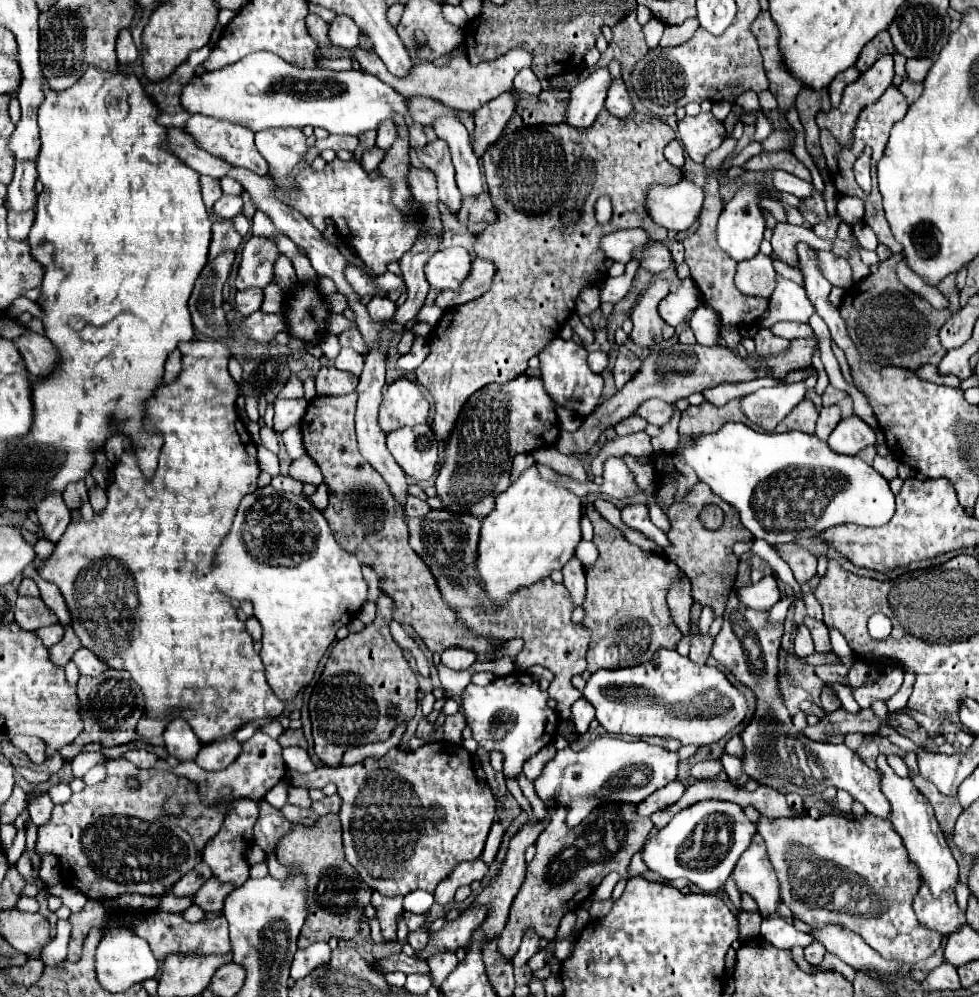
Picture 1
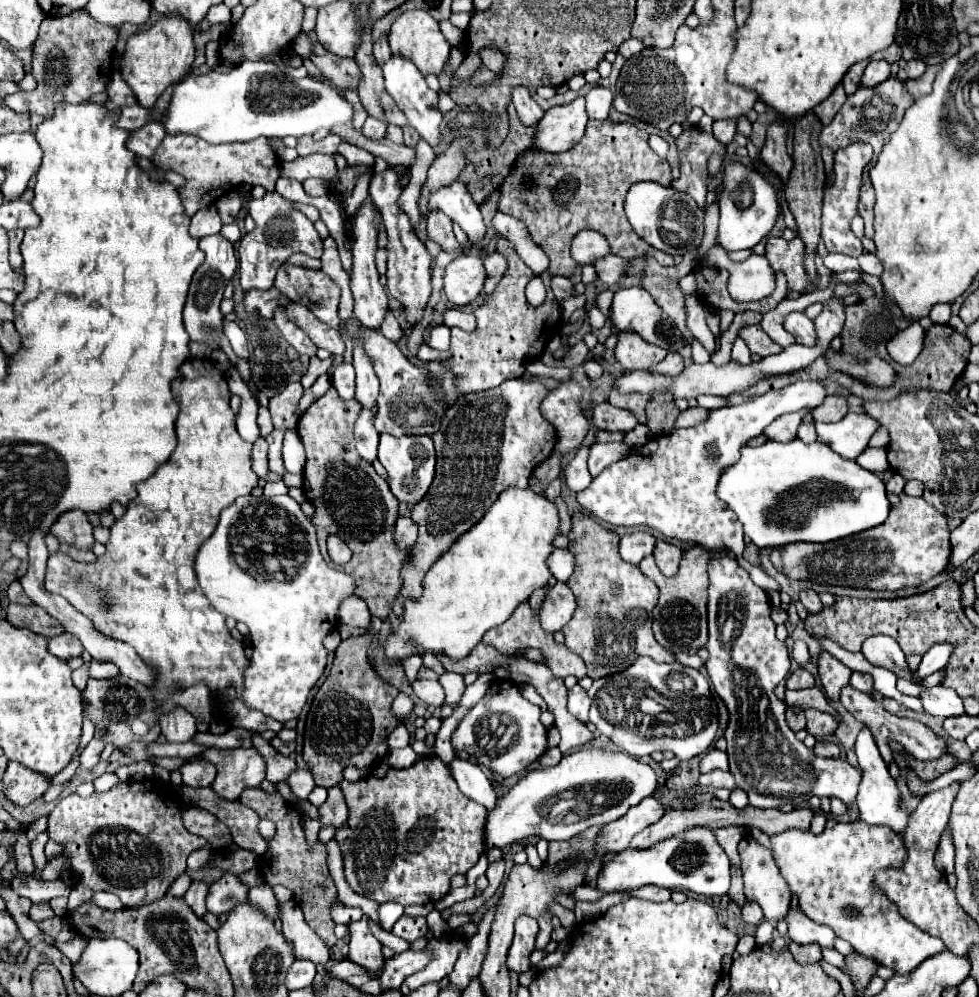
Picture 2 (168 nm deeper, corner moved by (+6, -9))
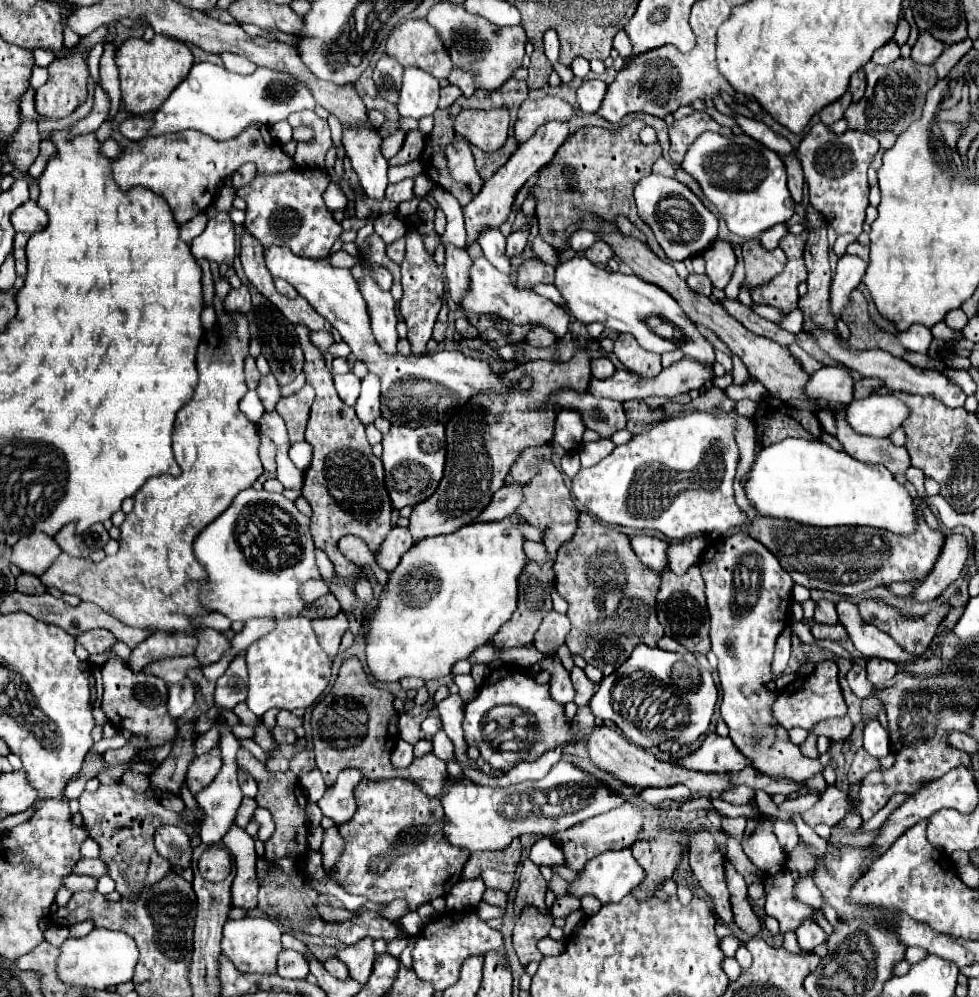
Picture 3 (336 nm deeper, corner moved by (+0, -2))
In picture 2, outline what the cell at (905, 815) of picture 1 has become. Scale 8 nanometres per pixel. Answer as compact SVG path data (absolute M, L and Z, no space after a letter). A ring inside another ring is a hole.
M863 727L857 735L857 741L855 741L855 753L857 753L857 761L859 761L859 767L863 771L863 781L861 781L861 787L859 787L859 795L857 795L857 805L859 805L859 811L861 811L861 819L869 825L887 825L891 827L895 833L903 833L903 829L907 827L907 821L909 821L909 813L903 811L899 807L899 789L893 781L893 777L889 775L889 769L887 769L887 763L883 761L877 745L875 745L875 739L871 735L871 731L866 727Z

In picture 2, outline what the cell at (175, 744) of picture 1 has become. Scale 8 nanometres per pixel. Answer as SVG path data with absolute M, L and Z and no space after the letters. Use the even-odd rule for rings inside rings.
M173 707L171 711L163 713L159 717L159 725L161 725L165 739L171 741L171 743L189 741L197 733L195 717L183 707Z

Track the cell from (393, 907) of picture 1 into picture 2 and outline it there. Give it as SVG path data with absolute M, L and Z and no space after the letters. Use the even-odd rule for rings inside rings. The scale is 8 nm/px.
M363 915L363 919L349 925L351 943L347 959L365 967L365 971L371 971L371 975L375 975L377 971L381 971L385 959L381 955L381 943L369 931L367 921L369 921L367 915Z

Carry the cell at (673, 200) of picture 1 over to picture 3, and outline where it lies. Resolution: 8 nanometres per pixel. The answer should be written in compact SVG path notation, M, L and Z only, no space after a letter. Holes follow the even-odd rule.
M649 174L635 186L635 202L641 220L653 230L657 242L671 260L685 260L703 254L717 240L715 214L681 182L661 174Z

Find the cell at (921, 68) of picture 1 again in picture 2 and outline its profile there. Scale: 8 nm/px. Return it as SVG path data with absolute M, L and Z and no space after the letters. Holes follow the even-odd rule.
M919 59L907 61L905 71L907 71L907 77L909 77L909 79L917 79L917 77L921 77L921 75L925 73L925 63L921 63Z

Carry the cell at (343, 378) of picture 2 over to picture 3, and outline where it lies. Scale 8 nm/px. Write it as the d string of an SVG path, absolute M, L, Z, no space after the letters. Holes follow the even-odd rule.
M349 370L347 374L335 376L335 388L339 392L339 398L349 406L355 406L355 400L359 396L359 386L361 386L361 380L353 374L353 370Z

